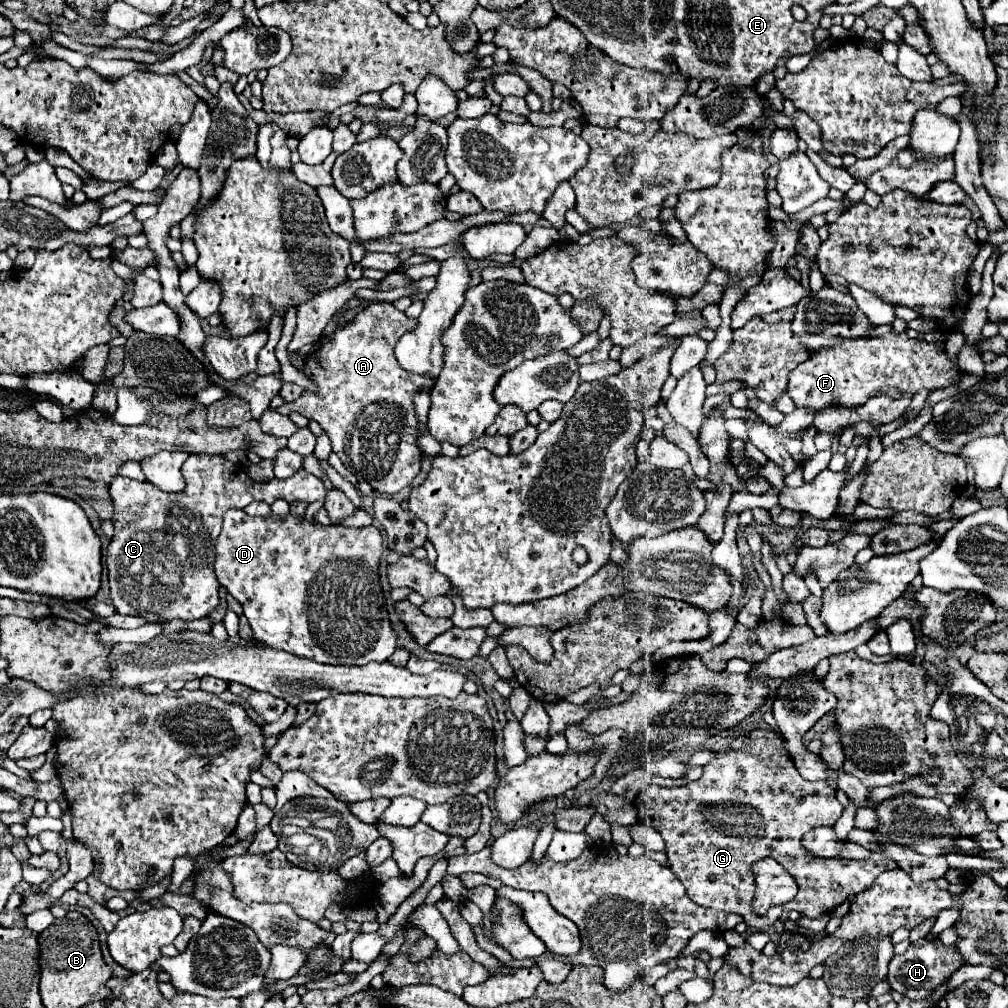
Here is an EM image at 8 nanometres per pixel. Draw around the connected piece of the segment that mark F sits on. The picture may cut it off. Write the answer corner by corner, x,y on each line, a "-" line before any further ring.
889,333
879,337
842,341
830,349
820,349
810,361
800,363
788,381
788,395
796,407
810,407
822,411
826,407
862,407
868,399
896,387
902,395
918,393
922,389
936,391
956,385
960,377
944,349
938,349
924,339
910,339
906,333

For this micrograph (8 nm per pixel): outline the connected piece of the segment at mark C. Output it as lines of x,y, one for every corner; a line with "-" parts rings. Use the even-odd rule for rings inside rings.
190,455
184,463
186,489
180,493
164,493
152,483
140,483
128,477
114,477
110,485
110,497
114,505
116,531
106,553
106,567
110,579
110,597
118,613
140,615
146,621
194,621
208,617
220,603
220,585
216,579
212,561
214,561
214,543
222,529
222,515
226,509
244,509
252,501
264,501
272,505
276,499
288,503
304,501
312,503
322,499
322,481
308,471
300,469
290,479
272,479
266,483
252,481
240,465
226,461
222,455

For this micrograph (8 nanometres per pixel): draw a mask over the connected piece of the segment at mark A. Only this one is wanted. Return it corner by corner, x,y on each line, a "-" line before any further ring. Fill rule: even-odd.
382,301
376,305
368,305
362,313
354,317
352,323
348,323
344,329
336,329
330,343
326,343
322,349
308,357
306,375
320,389
320,393
302,393
302,397
298,397
296,401
276,408
282,415
300,413
306,419
316,421
328,433
332,451
342,459
344,467
352,471
358,481
368,481
370,487
382,495
396,495
398,491
408,487
408,483
418,475
422,461
420,447
416,445
418,421
412,397
420,389
428,387
432,379
404,371
394,357
394,347
398,339
412,329
416,329
416,319
408,319
392,303

